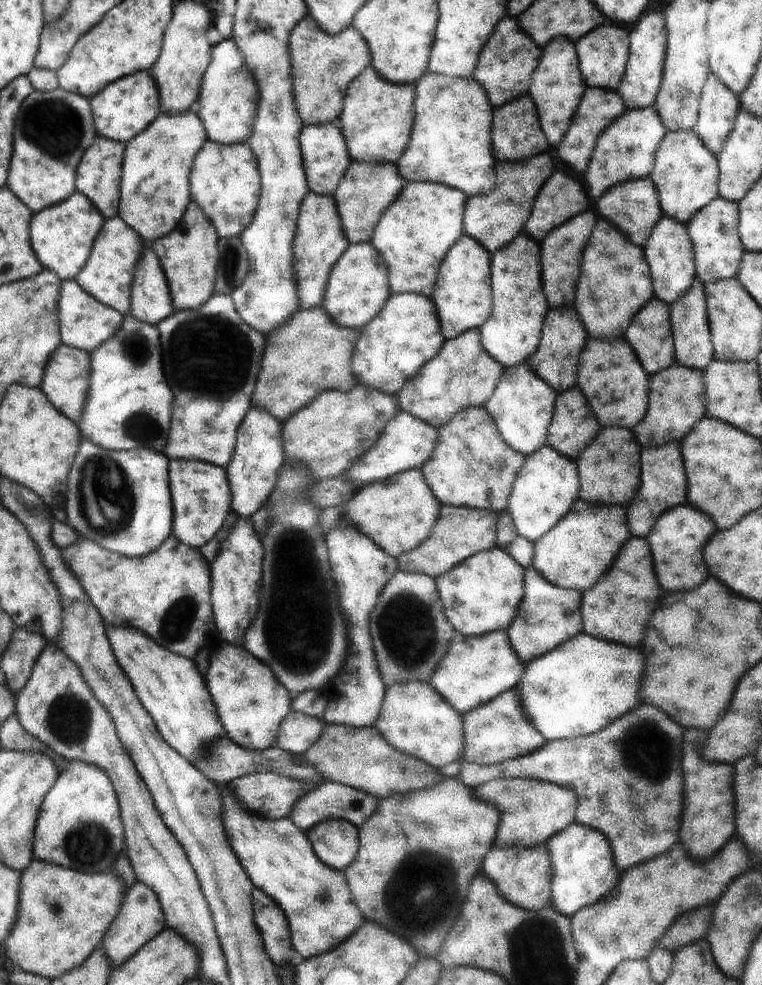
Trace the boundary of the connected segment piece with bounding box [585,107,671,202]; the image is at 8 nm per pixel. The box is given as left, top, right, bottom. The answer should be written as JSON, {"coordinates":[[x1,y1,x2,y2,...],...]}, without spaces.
{"coordinates":[[654,107,628,109,612,122,599,136,596,150,592,154,585,181,590,196,595,202,613,186,623,182,650,176,653,170,656,149,665,134,671,130,666,128]]}

